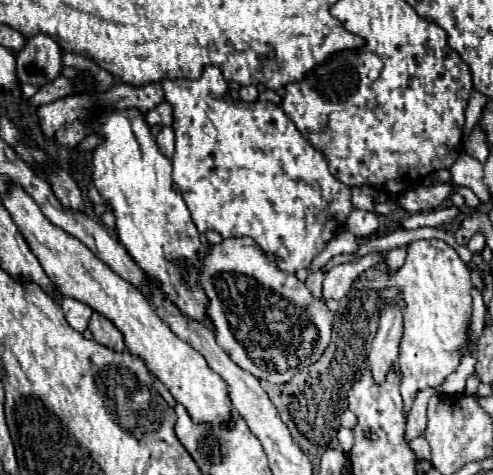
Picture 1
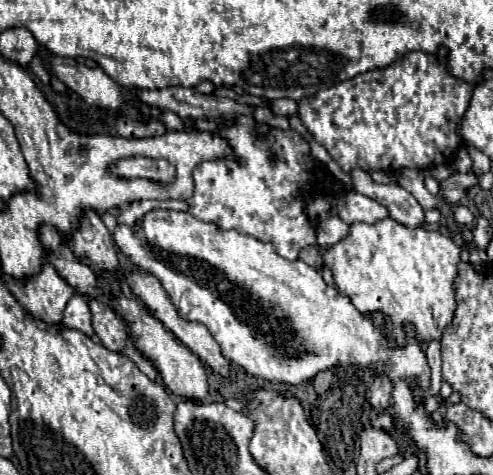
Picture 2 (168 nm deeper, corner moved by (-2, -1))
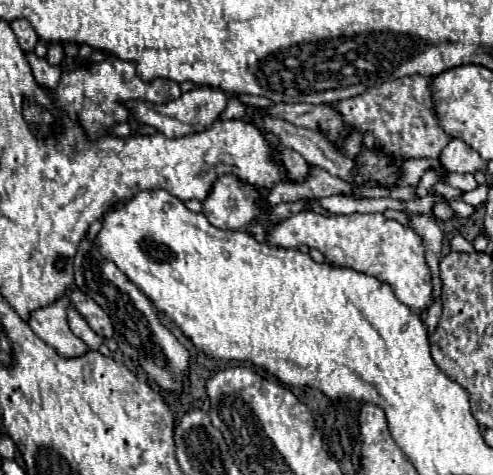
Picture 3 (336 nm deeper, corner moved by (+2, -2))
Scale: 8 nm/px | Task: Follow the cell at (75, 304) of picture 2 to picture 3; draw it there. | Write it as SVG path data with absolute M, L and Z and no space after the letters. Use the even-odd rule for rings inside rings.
M68 306L68 324L70 324L70 330L72 330L78 338L82 338L92 350L98 350L100 344L108 344L108 348L112 352L118 349L118 345L114 339L108 340L108 338L104 338L104 336L98 336L98 334L86 324L86 320L84 320L72 306Z

